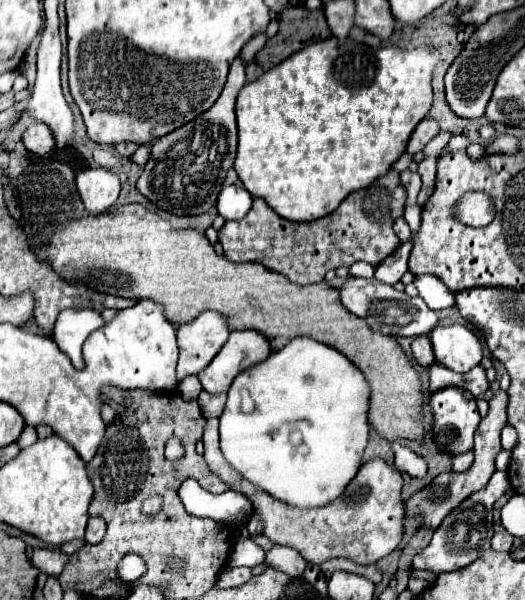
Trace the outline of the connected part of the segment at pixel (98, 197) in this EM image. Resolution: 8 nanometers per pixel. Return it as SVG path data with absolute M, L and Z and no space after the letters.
M104 168L82 170L76 176L78 194L90 214L108 212L120 194L120 178Z

